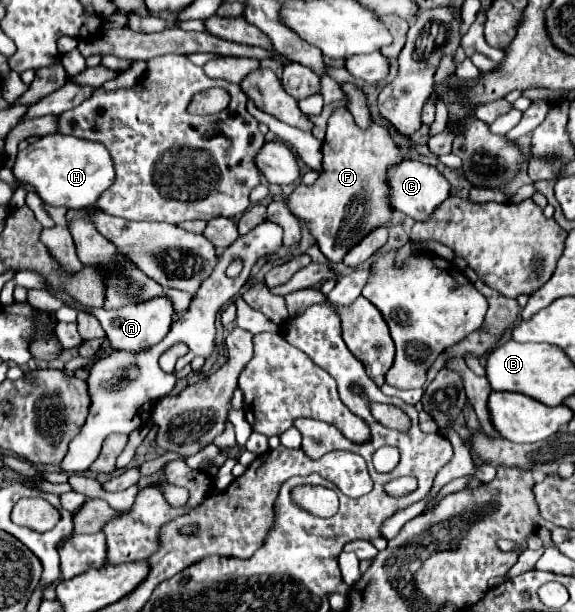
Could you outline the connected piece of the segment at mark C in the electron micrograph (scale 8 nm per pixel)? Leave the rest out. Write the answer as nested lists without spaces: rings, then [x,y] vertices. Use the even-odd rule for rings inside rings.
[[[404,160],[400,166],[394,166],[390,172],[390,200],[392,208],[404,212],[416,222],[426,222],[434,210],[450,196],[450,182],[434,168],[414,160]]]

